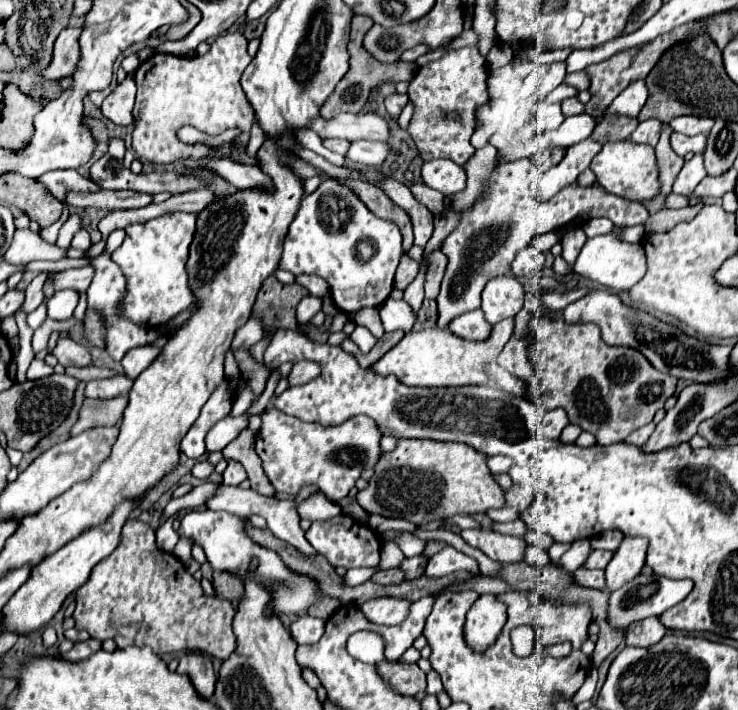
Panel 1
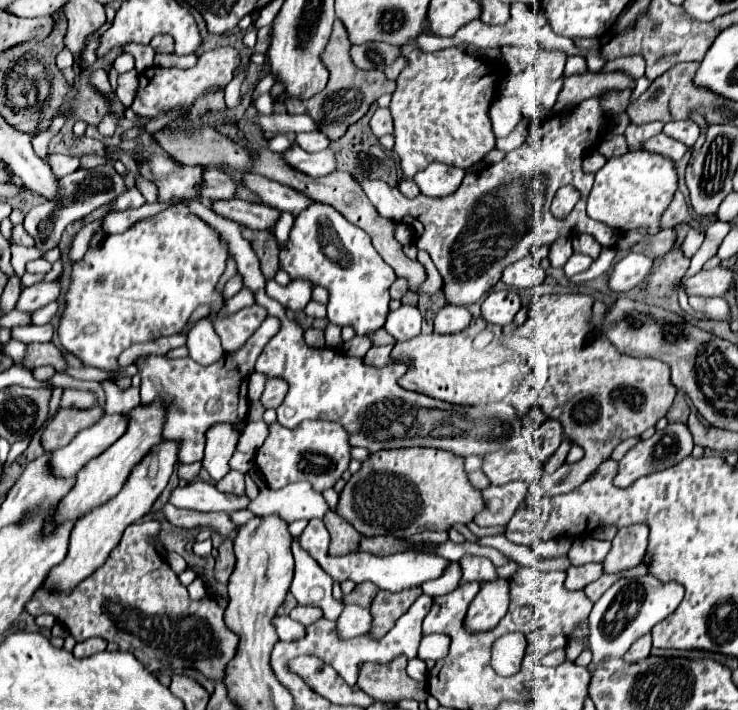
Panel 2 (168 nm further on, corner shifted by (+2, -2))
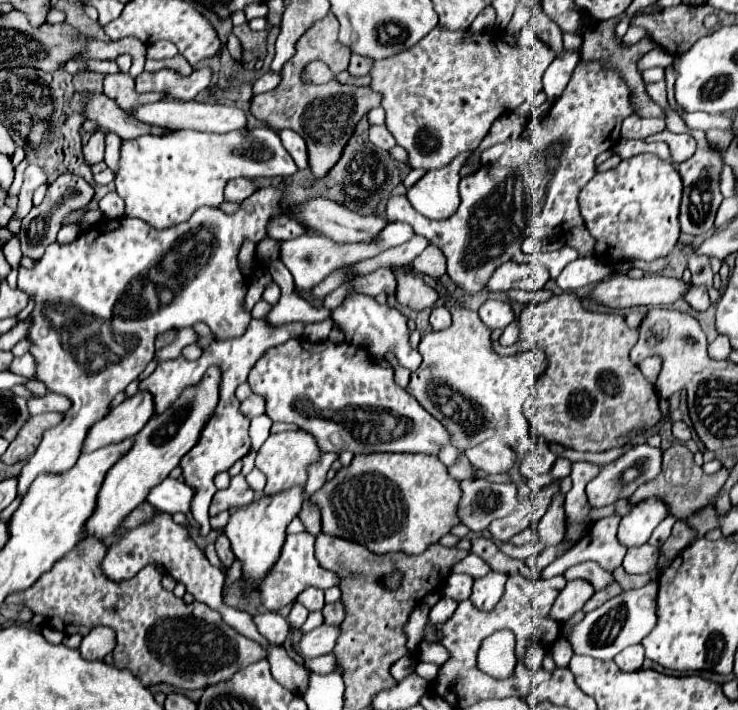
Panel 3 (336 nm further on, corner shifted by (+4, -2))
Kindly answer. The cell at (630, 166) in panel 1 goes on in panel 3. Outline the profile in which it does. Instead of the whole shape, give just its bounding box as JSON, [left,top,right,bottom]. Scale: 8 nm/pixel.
[579,154,681,264]

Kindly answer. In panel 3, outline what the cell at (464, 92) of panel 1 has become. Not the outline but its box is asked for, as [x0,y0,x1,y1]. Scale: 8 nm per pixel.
[371,28,555,170]

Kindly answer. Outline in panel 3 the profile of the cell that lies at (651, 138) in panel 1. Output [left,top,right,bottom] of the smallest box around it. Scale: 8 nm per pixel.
[621,114,665,140]

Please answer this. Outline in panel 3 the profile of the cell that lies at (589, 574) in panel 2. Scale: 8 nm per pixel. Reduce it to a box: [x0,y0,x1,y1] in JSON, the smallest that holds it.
[551,580,593,622]

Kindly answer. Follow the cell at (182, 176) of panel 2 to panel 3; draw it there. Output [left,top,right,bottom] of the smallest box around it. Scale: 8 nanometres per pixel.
[115,128,299,228]

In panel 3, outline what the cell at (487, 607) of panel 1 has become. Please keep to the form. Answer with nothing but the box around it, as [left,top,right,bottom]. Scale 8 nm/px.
[471,572,505,612]

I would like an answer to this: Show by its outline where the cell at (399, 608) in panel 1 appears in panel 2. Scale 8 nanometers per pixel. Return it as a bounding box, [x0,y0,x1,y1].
[337,606,371,640]

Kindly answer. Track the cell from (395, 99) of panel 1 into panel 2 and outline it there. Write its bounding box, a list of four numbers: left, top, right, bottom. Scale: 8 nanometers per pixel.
[371,108,393,138]

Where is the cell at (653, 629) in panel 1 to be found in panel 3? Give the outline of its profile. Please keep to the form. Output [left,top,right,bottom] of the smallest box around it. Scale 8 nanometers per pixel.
[615,644,645,672]

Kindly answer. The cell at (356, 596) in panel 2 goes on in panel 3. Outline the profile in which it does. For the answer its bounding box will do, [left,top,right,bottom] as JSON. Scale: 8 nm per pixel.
[323,600,345,624]

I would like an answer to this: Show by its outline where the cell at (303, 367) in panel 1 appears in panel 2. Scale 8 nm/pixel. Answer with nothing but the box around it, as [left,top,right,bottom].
[259,380,285,408]

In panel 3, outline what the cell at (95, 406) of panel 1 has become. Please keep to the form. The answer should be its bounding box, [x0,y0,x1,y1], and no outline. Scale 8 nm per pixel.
[1,412,63,464]

